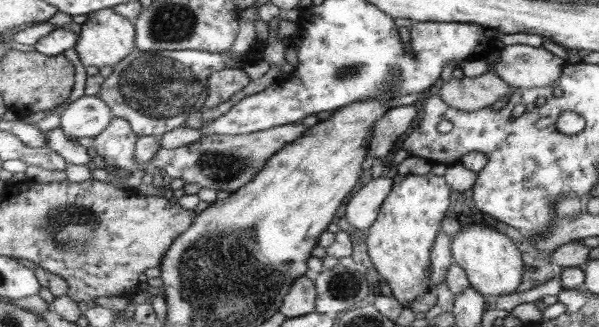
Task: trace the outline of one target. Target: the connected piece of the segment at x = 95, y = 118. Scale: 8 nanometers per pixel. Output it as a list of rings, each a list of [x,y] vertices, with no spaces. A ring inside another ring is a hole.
[[[84,95],[61,113],[59,127],[72,138],[97,137],[113,122],[113,111],[97,96]]]

